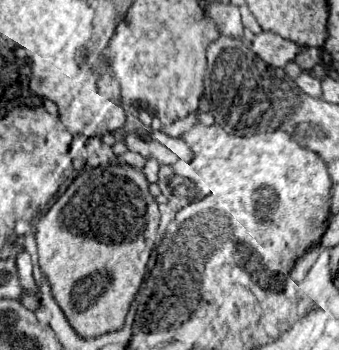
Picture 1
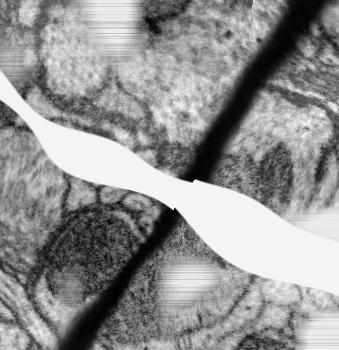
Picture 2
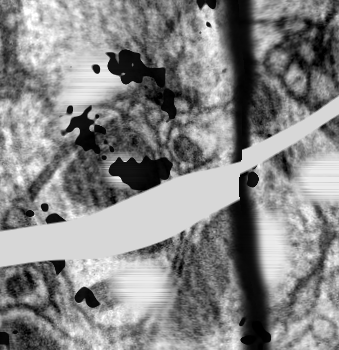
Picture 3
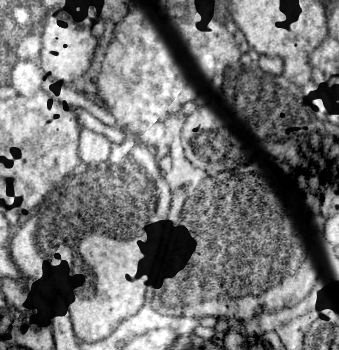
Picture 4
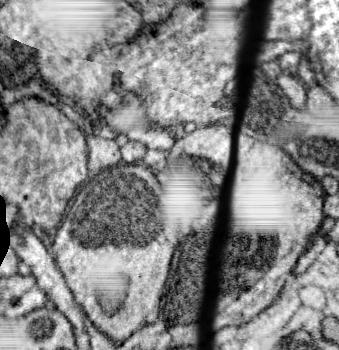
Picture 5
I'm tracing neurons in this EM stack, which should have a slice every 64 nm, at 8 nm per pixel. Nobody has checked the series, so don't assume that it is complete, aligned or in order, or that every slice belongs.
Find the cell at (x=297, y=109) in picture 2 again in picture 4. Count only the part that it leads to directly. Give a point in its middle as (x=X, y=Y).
(x=256, y=236)

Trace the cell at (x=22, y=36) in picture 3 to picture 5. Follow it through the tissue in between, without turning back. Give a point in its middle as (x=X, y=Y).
(x=42, y=27)

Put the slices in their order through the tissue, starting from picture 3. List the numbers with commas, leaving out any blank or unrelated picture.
3, 1, 5, 2, 4

